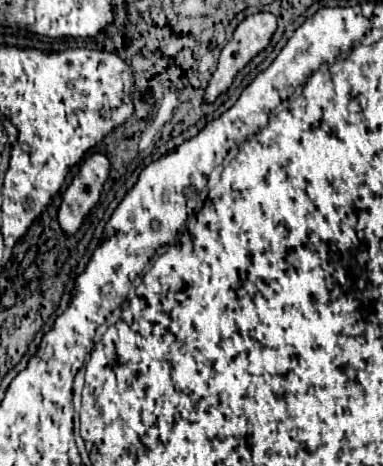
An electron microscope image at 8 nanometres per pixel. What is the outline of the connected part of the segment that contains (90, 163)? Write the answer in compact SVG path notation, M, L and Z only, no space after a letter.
M92 154L82 162L72 184L62 194L58 210L58 224L66 236L74 236L88 212L98 204L108 170L110 162L104 154Z

